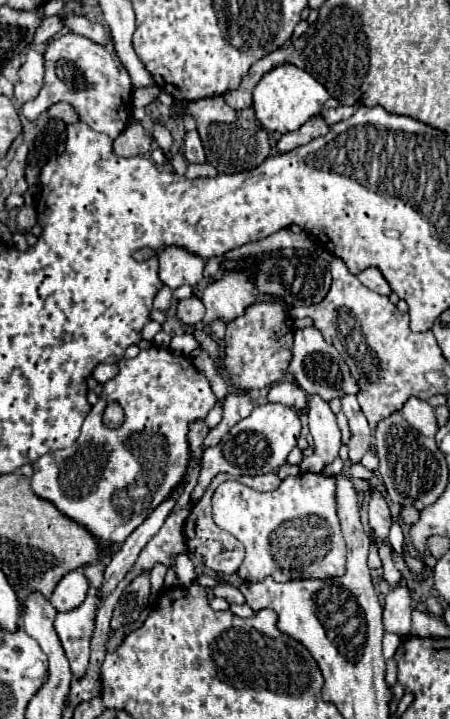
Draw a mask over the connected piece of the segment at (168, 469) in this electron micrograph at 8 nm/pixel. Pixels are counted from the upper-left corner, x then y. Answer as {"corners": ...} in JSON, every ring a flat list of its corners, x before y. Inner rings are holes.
{"corners":[[152,346,148,350,140,350,136,358,124,358,118,366,120,372,104,384,98,402,86,416,80,438,72,446,48,452,32,464,34,494,52,502,62,514,66,514,66,518,86,528,98,540,102,552,100,562,82,568,90,586,82,606,58,612,54,620,56,634,62,642,74,678,82,678,82,674,86,674,94,614,100,604,98,592,106,564,112,556,110,548,114,544,122,544,184,480,190,460,188,426,198,418,206,418,216,402,208,378,196,370,186,356,178,356,166,348],[110,402,118,402,126,414,124,424,116,430,106,428,102,422,104,408]]}

